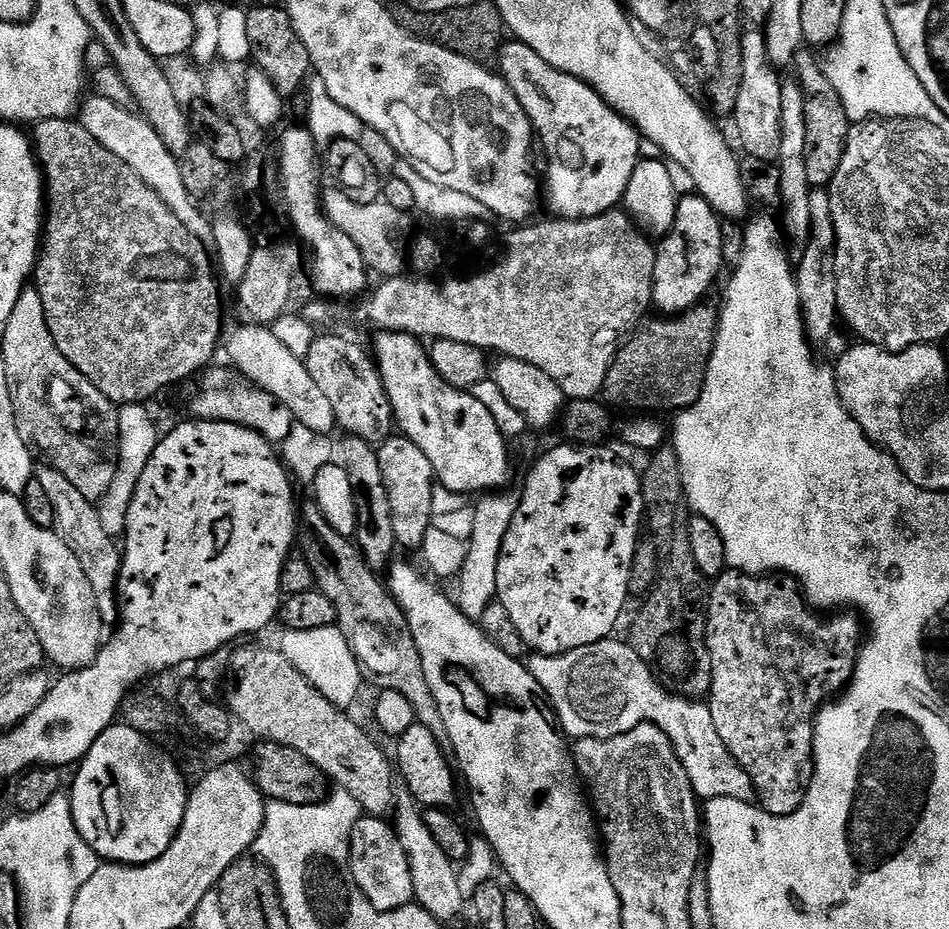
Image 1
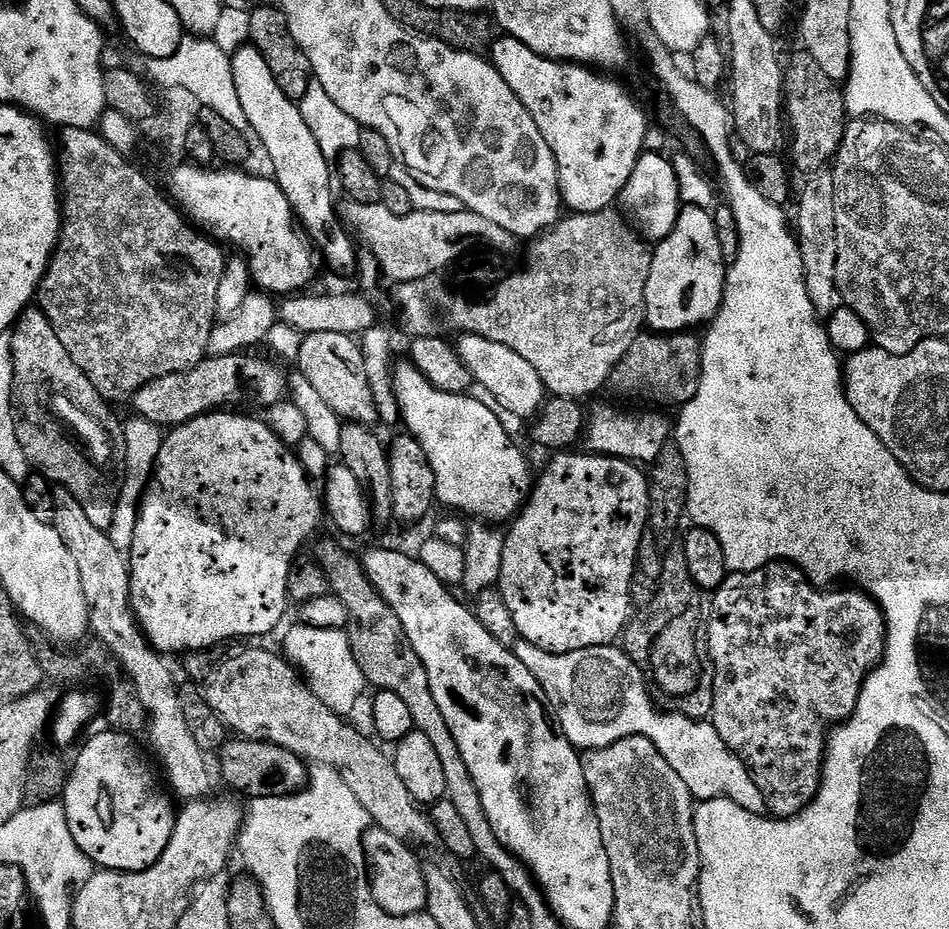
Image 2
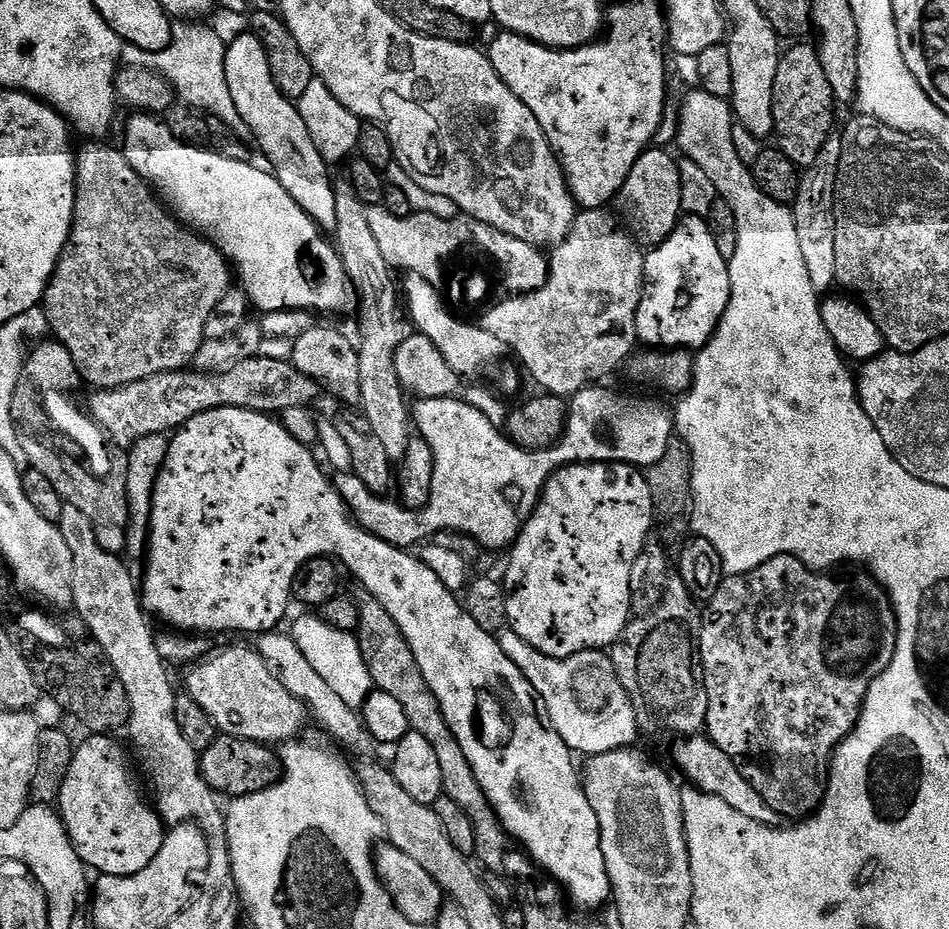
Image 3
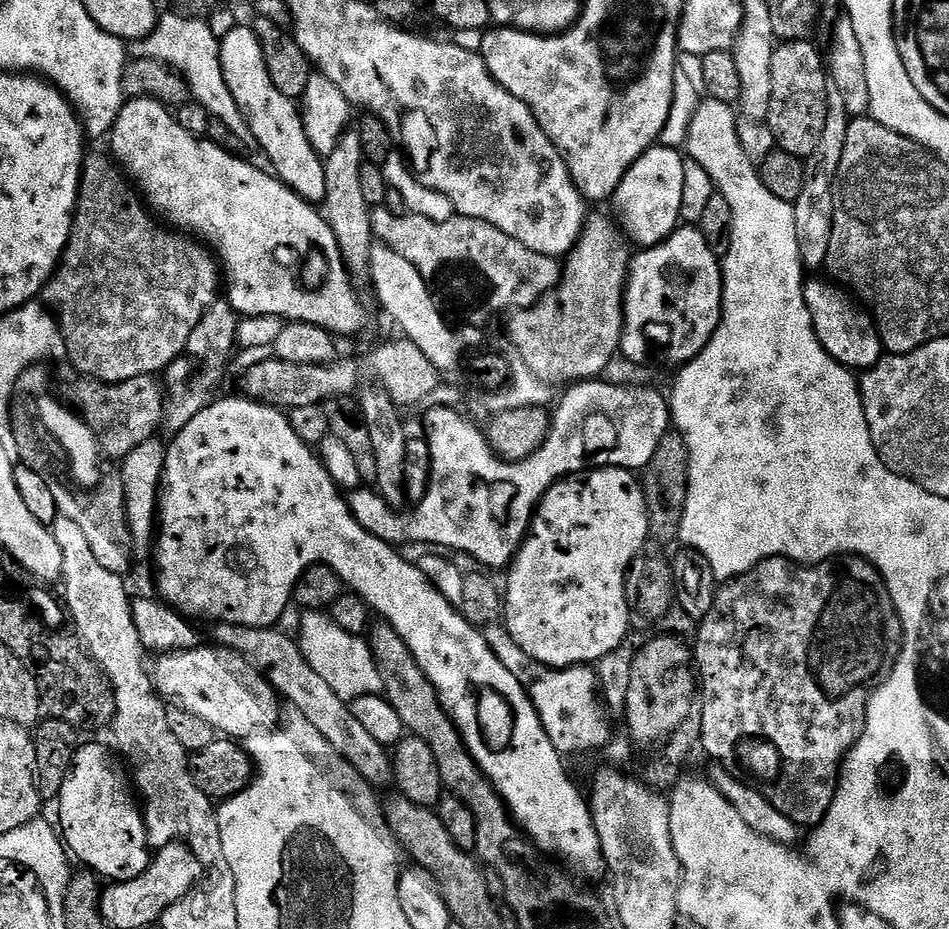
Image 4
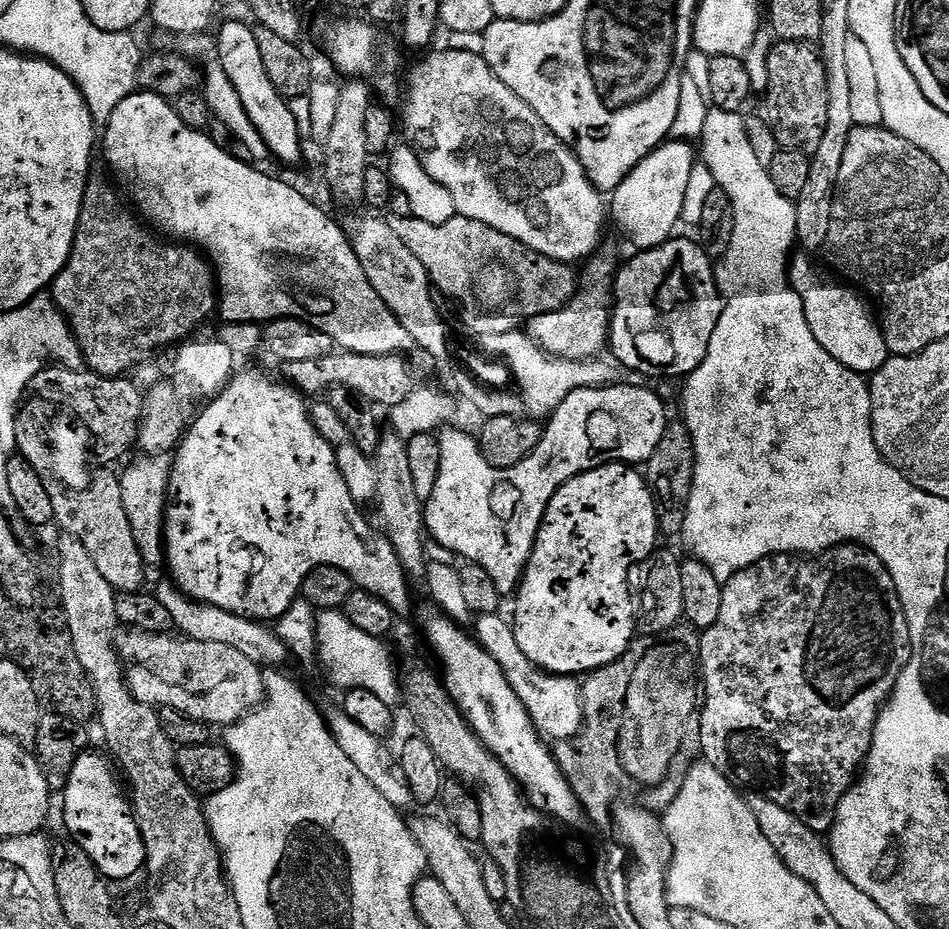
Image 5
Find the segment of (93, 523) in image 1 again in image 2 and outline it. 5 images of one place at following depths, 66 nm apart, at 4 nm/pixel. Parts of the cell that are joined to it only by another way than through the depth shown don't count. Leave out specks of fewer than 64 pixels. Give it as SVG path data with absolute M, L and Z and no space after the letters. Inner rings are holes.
M55 487L55 518L52 525L64 540L64 544L69 548L74 559L78 562L79 573L82 578L83 593L86 594L86 602L89 604L89 622L91 624L91 635L97 636L114 655L120 659L120 664L128 679L132 680L137 688L138 696L142 700L142 706L148 712L148 724L146 737L152 743L152 748L156 751L156 756L160 759L160 764L164 767L163 779L168 779L167 787L171 789L177 797L181 796L181 801L191 802L205 799L212 788L212 776L208 773L206 753L199 748L198 743L191 737L190 729L186 726L186 720L182 714L182 707L179 706L178 681L172 677L172 672L168 669L168 664L163 655L157 652L140 631L140 625L136 623L136 615L132 613L132 599L130 598L130 560L127 555L120 553L120 548L112 544L111 535L107 531L101 531L97 526L93 526L89 521L84 508L80 502L72 496L71 492L64 488Z

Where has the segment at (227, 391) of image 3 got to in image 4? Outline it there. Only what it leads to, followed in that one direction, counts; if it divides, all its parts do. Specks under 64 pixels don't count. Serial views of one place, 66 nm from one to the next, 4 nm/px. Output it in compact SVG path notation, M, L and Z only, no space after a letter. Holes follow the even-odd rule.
M337 358L331 364L299 364L298 362L273 359L252 366L243 372L238 382L244 387L242 392L247 399L259 400L261 404L271 404L272 407L281 410L291 410L315 404L323 406L325 402L337 396L352 396L361 387L362 379L360 380L360 364L356 360ZM155 375L130 378L126 382L107 384L101 380L76 378L68 388L71 407L96 435L101 453L120 462L135 447L153 439L164 422L166 388Z

